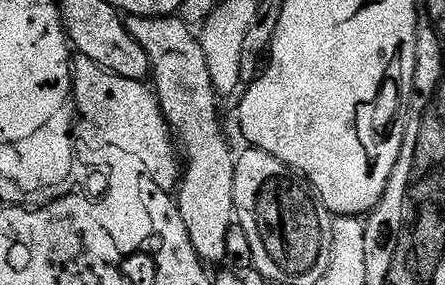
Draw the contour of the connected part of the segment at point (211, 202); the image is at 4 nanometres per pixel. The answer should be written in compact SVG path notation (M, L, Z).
M130 16L125 23L136 44L148 54L152 89L158 95L162 113L176 135L176 146L184 159L184 177L176 191L176 201L180 220L184 220L184 228L188 228L188 240L192 240L192 248L196 248L203 263L225 263L224 240L228 240L228 228L236 222L236 154L230 151L230 142L218 119L220 98L214 93L212 76L208 76L208 60L204 60L199 35L178 16Z

